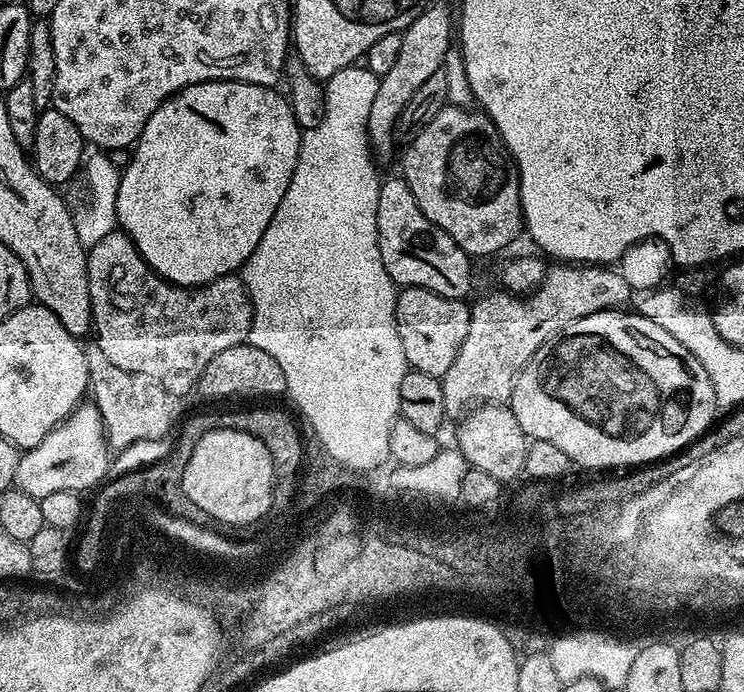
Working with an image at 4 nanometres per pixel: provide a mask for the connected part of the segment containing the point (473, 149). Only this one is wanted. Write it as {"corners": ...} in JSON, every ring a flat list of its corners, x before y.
{"corners":[[445,106,434,113,427,124,412,140,412,145,404,152,404,172,402,179,410,186,414,202,426,214,434,226,446,230,469,258,492,256,500,252,516,235,522,232,522,213,520,211,520,175,508,149,500,141,498,130,491,118,483,111,465,110]]}

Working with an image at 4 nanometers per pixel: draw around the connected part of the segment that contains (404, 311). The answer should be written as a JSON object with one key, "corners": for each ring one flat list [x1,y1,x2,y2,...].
{"corners":[[422,287,401,289,396,297,396,318,407,365,413,371,442,378,466,338,470,312,465,301,442,298]]}

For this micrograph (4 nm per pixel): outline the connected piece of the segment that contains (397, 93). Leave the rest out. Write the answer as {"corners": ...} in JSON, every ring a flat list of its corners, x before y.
{"corners":[[429,3,426,10,422,10,422,14,418,14,418,18,414,18,414,22,410,22,410,26,400,33,402,38,402,46,398,49,398,58,394,62,393,68,380,77,380,85,378,86,378,94,374,94,374,102,370,105,370,118,368,119,368,139,371,147,377,153,388,152,392,148,392,135,396,132,396,123,401,123,406,106,410,102,410,98,414,98,414,94,418,94,418,86,422,86,422,82,426,82,426,78,430,78,430,74,441,71,444,67,444,59,446,58,446,50,451,47,454,42,454,20,448,17,448,8,444,4]]}

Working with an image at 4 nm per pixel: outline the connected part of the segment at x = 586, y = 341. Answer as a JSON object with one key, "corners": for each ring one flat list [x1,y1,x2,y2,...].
{"corners":[[628,310,595,312,586,314,586,318,578,318,578,322,565,328,551,344,540,348,538,354,534,354,534,358,530,358,530,362,524,367,522,374,518,374,516,385,512,391,510,407,514,418,518,418,518,426,522,426,524,435,532,440,550,442,554,446,558,446,558,450,562,450,562,454,566,454,573,465,581,464,584,468,628,470,633,466,654,464,656,461,675,456,681,450,687,449,691,440,698,439,708,427,708,430,713,427,718,416,714,386,710,382,706,370,702,370,702,362,698,362,698,358,694,358,694,354,690,354,690,350,686,350,686,346,682,346,682,342,678,342,678,338,674,338,674,334,662,330,662,326,658,322,640,315,636,310,624,311]]}

